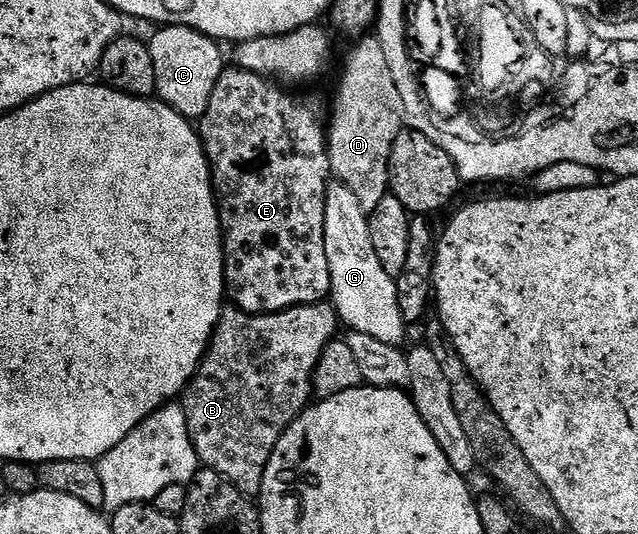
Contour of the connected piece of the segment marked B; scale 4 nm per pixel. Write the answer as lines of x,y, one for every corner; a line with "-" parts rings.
325,301
318,304
305,304
304,307
287,308
282,312
268,312
265,314
243,312
237,306
223,307
218,319
218,325
214,328
214,337
210,339
210,345
206,348
206,357
202,359
202,365
198,367
198,373
190,380
190,384
186,387
185,393
180,400
188,422
188,434
192,438
192,446
196,450
199,461
205,467
210,468
216,474
220,474
224,479
232,481
246,496
254,498
261,493
264,470
272,458
272,450
276,450
276,442
280,442
280,438
288,430
290,423
299,414
306,411
311,403
314,391
315,368
322,357
322,351
337,337
337,328
340,328
338,312
335,311
331,303

